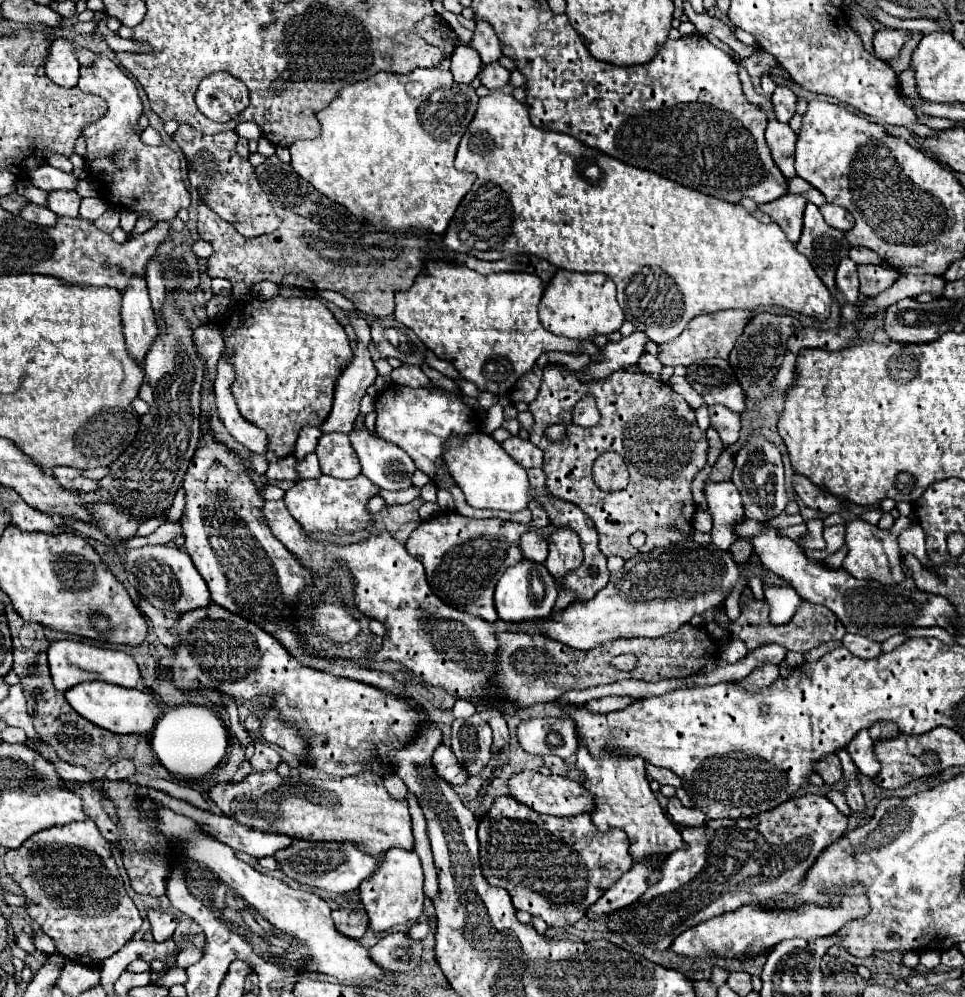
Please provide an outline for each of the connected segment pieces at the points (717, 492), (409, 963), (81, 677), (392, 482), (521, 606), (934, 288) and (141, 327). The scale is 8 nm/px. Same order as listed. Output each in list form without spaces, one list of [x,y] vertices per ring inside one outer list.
[[[724,481],[722,485],[708,485],[706,501],[708,501],[708,511],[712,513],[714,519],[712,543],[722,549],[730,549],[730,545],[738,539],[736,525],[744,521],[742,499],[738,497],[734,483]]]
[[[392,933],[370,949],[370,959],[386,971],[410,971],[420,963],[422,945],[412,941],[406,933]]]
[[[70,639],[50,643],[48,665],[50,665],[54,687],[58,691],[68,691],[70,687],[74,687],[82,681],[94,681],[94,679],[114,683],[114,685],[122,685],[122,687],[136,687],[136,683],[140,679],[138,665],[134,663],[134,659],[128,653],[114,651],[114,649],[102,649],[102,647],[96,647],[96,645],[90,645],[90,643],[70,641]]]
[[[364,429],[352,431],[350,441],[358,453],[362,475],[368,477],[376,487],[386,491],[400,491],[412,485],[416,471],[414,461],[394,443],[388,443]]]
[[[524,559],[516,565],[510,565],[506,573],[500,577],[494,591],[494,607],[500,621],[520,623],[526,619],[550,617],[556,597],[558,597],[558,589],[554,589],[554,577],[548,573],[544,563],[534,563]]]
[[[900,275],[900,279],[886,291],[882,291],[878,297],[868,299],[862,309],[860,317],[870,319],[880,309],[886,309],[888,305],[904,299],[904,297],[916,297],[920,293],[934,293],[942,295],[944,291],[944,279],[936,275]]]
[[[130,275],[128,285],[122,291],[122,325],[124,325],[124,337],[130,355],[142,363],[142,357],[146,355],[146,345],[150,345],[150,337],[154,337],[156,325],[154,325],[154,313],[150,305],[150,295],[144,277]]]

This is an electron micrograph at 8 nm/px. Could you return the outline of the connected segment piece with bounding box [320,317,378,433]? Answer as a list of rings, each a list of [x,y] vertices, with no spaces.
[[[352,317],[350,323],[354,325],[354,331],[358,335],[358,347],[356,347],[356,353],[354,353],[354,359],[352,363],[344,369],[344,373],[338,377],[336,381],[336,389],[334,389],[334,405],[332,405],[332,411],[328,415],[328,419],[320,425],[320,429],[324,433],[332,433],[332,431],[338,431],[338,433],[350,433],[352,427],[354,427],[354,421],[358,417],[358,405],[360,405],[360,399],[362,395],[366,393],[366,389],[376,381],[378,377],[378,371],[370,359],[370,353],[368,353],[368,343],[370,343],[370,327],[364,319],[358,319],[358,317]]]

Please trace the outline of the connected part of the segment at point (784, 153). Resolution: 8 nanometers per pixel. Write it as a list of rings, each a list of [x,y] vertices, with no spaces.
[[[770,121],[766,129],[766,141],[772,151],[772,157],[782,171],[784,177],[792,179],[796,175],[794,171],[794,145],[796,145],[796,133],[790,125],[784,125],[780,121]]]

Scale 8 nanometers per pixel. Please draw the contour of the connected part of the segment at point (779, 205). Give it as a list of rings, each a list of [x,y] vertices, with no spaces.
[[[788,193],[770,203],[758,205],[758,209],[768,213],[774,219],[774,223],[778,223],[782,227],[782,231],[786,233],[786,237],[792,243],[796,243],[802,235],[804,207],[806,207],[806,199],[802,195],[794,195],[794,193]]]

